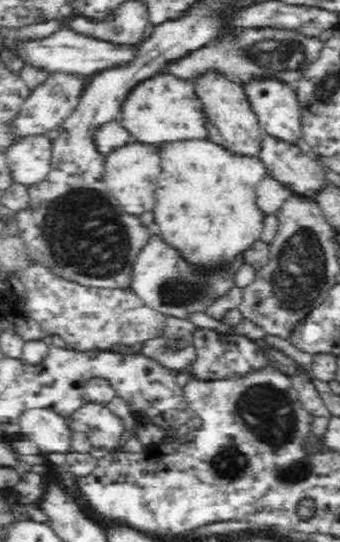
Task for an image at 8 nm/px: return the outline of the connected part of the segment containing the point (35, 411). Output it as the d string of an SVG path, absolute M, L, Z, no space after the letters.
M52 406L27 409L20 418L22 437L32 439L45 455L50 452L66 454L71 451L73 432L66 416Z

